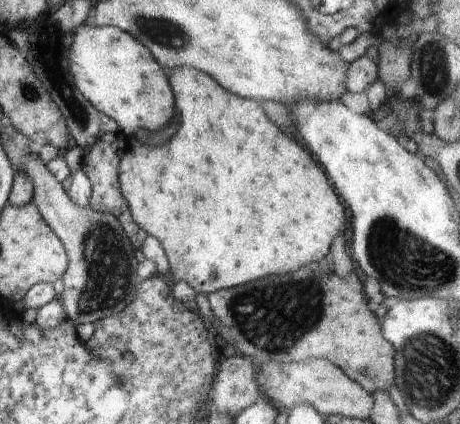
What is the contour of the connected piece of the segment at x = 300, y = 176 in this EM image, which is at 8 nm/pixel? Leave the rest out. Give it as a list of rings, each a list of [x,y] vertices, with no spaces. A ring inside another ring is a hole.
[[[175,69],[173,75],[169,77],[169,83],[171,83],[171,89],[173,89],[179,113],[181,113],[179,131],[167,145],[161,145],[159,149],[145,147],[145,145],[133,147],[131,153],[127,149],[121,157],[118,168],[120,190],[127,200],[131,217],[145,233],[157,237],[157,241],[161,243],[167,261],[169,261],[173,278],[188,283],[197,293],[208,295],[216,292],[217,289],[239,287],[239,285],[245,285],[245,283],[251,283],[251,281],[257,281],[257,279],[263,279],[269,275],[289,275],[289,273],[295,273],[297,269],[301,269],[303,265],[323,259],[329,253],[333,239],[339,233],[343,233],[345,229],[345,210],[337,199],[336,191],[333,191],[333,187],[329,185],[325,173],[317,167],[317,163],[309,157],[309,153],[303,147],[299,147],[293,139],[289,139],[277,125],[273,125],[255,101],[237,97],[237,95],[221,89],[221,85],[217,85],[209,75],[197,73],[195,69]]]

